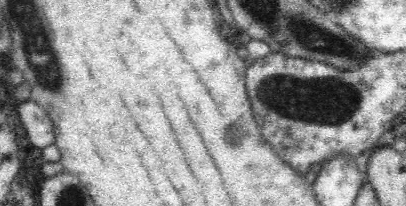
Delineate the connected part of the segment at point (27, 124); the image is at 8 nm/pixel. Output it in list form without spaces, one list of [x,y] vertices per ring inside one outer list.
[[[33,100],[21,101],[17,106],[17,114],[27,131],[27,137],[33,149],[43,150],[55,141],[55,132],[52,121]]]

